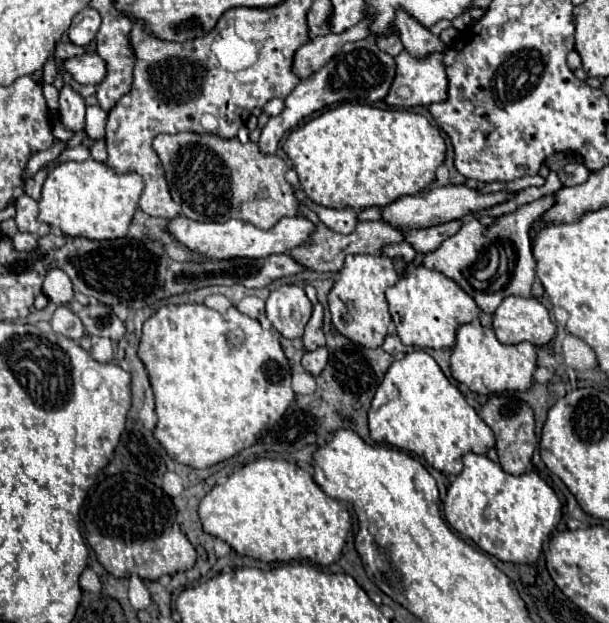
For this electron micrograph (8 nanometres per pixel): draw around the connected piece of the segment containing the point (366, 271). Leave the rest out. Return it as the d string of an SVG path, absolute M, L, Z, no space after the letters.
M350 255L346 257L344 269L340 271L340 279L328 293L328 309L332 315L332 325L336 331L350 341L366 347L376 349L384 343L390 313L386 303L386 289L398 283L398 273L392 265L392 259L386 255Z

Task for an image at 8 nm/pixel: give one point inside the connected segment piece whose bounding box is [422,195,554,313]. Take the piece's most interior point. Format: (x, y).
(489, 263)

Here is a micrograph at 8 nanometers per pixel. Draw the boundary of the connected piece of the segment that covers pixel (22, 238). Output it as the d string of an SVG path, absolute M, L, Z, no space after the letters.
M16 233L12 237L12 245L16 251L34 251L38 247L38 237L32 233Z

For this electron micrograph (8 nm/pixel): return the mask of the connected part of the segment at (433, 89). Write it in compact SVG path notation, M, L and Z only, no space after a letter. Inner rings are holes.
M402 51L396 57L396 77L384 101L390 107L430 105L430 103L444 101L446 91L448 91L448 79L442 65L442 53L416 59L410 53ZM396 85L408 85L412 89L412 97L408 99L396 97L396 89L398 89Z

